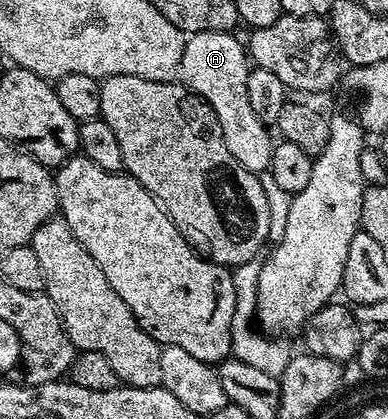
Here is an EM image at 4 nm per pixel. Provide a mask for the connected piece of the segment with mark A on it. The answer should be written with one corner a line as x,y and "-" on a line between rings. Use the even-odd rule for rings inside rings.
207,30
191,35
185,41
178,78
183,85
192,90
199,98
204,98
214,108
218,116
218,124
222,124
222,136
226,140
226,148
230,148
230,156
242,164
242,168
251,174
263,175
270,164
274,138
271,138
269,127
265,126
258,116
254,116
254,108
250,108
250,100
246,97
246,78
250,69
250,59
245,43
235,38
235,33
222,30

